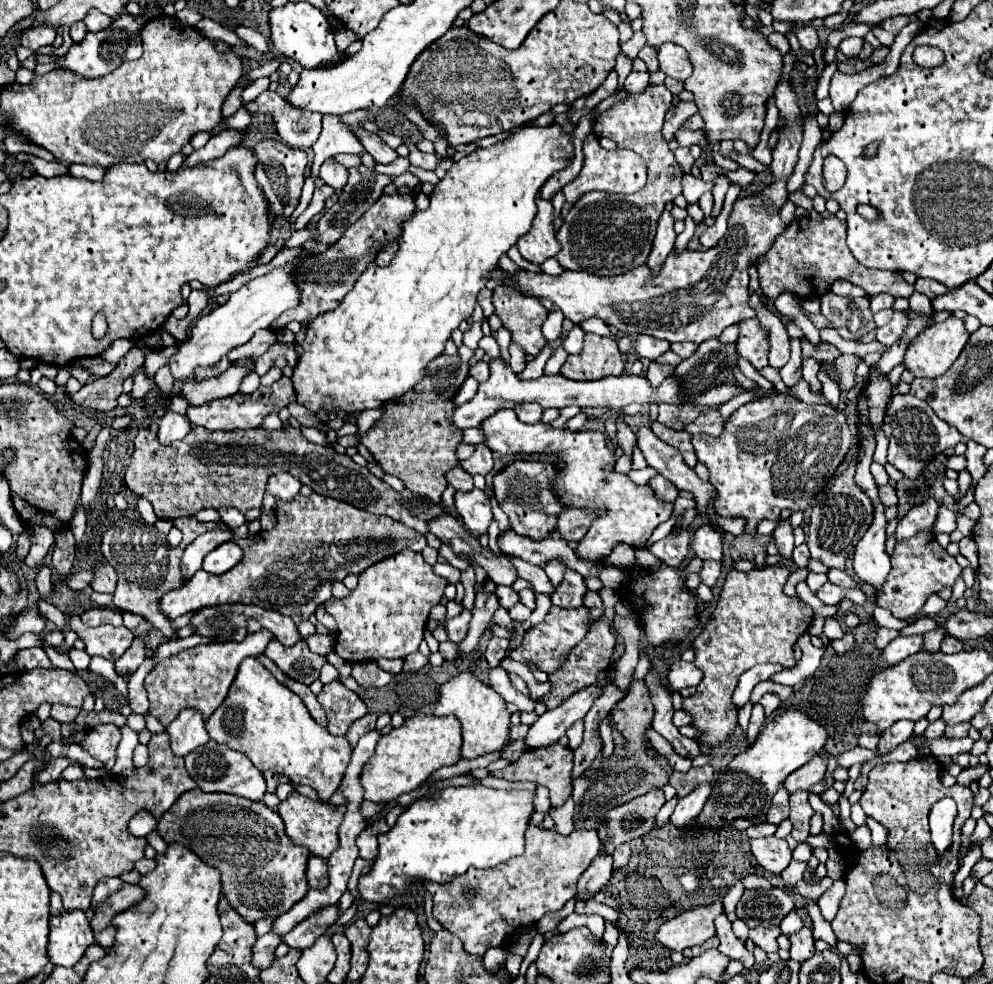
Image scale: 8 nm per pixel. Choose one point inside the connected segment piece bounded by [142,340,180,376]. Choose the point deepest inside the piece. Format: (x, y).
(154, 360)

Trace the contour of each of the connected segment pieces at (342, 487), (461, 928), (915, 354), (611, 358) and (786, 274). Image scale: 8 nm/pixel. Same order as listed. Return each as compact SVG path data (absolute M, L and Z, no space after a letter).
M194 426L192 432L188 432L182 440L178 440L170 446L160 444L158 438L154 436L154 432L144 428L134 438L134 454L132 454L130 464L126 468L126 486L132 492L148 498L150 504L154 506L154 512L158 518L174 520L180 516L194 516L202 508L218 510L224 504L234 506L240 512L248 512L250 508L258 508L262 504L268 478L280 470L292 472L292 476L296 476L302 484L308 484L318 494L332 496L336 500L344 500L344 502L348 502L360 510L366 510L366 512L372 512L378 516L384 514L384 516L396 518L398 522L418 530L420 534L428 534L430 532L428 522L438 518L440 514L444 514L440 504L434 504L430 498L414 494L406 488L402 492L396 492L384 480L372 476L368 472L368 468L354 464L350 456L338 454L332 448L324 448L320 444L308 442L302 436L302 432L298 428L292 428L292 426L280 428L280 430L266 430L266 428L258 426L252 430L232 430L232 432L208 432L206 428Z
M530 826L526 832L526 852L512 860L498 864L496 868L476 870L470 868L462 876L454 876L446 884L436 882L422 882L424 888L434 898L434 918L454 936L458 936L464 944L464 950L472 956L484 956L488 948L504 946L512 934L518 932L522 926L536 924L546 912L560 910L568 900L576 894L576 882L580 874L590 866L590 862L600 854L602 842L596 830L574 830L570 836L562 836L554 830Z
M950 316L944 322L932 324L924 334L914 340L912 348L904 356L904 366L914 376L938 378L942 376L960 356L968 342L968 330L964 322Z
M586 334L580 354L570 354L562 364L560 374L570 380L600 380L606 376L624 374L626 356L618 350L616 340Z
M808 216L794 218L788 228L776 236L772 248L764 256L760 256L758 272L762 292L772 300L776 300L782 292L796 294L798 298L818 298L826 294L836 280L848 280L864 288L870 296L888 292L894 298L910 298L910 294L914 292L914 286L910 286L900 272L860 266L860 262L852 256L852 252L848 252L846 246L846 222L838 220L836 216L822 220L812 220Z

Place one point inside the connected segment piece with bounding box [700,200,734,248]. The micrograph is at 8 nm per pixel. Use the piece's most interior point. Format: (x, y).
(712, 234)

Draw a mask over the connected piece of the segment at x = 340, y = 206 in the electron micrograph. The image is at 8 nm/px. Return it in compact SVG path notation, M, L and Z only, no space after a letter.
M364 166L350 168L348 184L344 186L338 202L326 210L326 214L320 218L320 242L322 244L336 244L348 226L352 226L384 192L388 184L392 184L390 176L368 172Z

